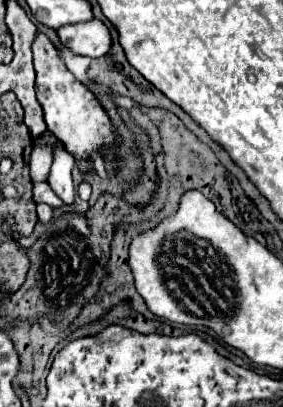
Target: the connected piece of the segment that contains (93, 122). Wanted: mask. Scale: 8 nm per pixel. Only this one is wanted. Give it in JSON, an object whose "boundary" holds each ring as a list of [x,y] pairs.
{"boundary":[[[37,32],[33,40],[33,64],[37,72],[35,88],[37,88],[37,100],[41,100],[43,112],[45,112],[45,124],[47,130],[53,132],[65,148],[75,156],[77,162],[81,162],[83,172],[87,170],[87,160],[93,156],[95,150],[103,150],[115,142],[115,130],[101,108],[99,100],[93,96],[93,92],[75,80],[75,76],[69,72],[65,62],[59,56],[59,48],[41,32]]]}

